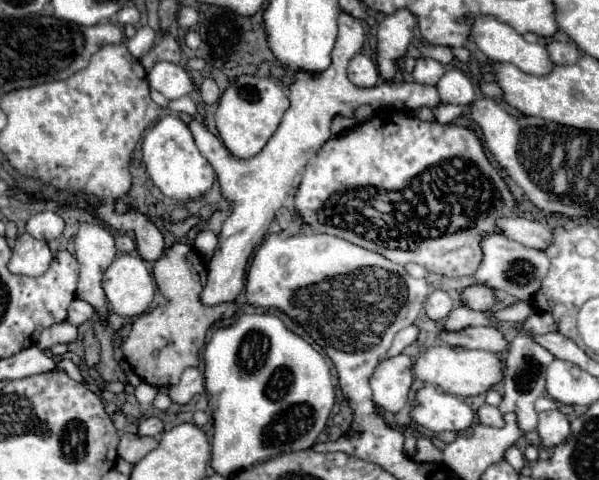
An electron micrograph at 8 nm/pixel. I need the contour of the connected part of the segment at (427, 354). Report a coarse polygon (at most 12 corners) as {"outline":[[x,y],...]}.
{"outline":[[423,350],[413,372],[455,396],[479,396],[503,380],[487,350]]}

